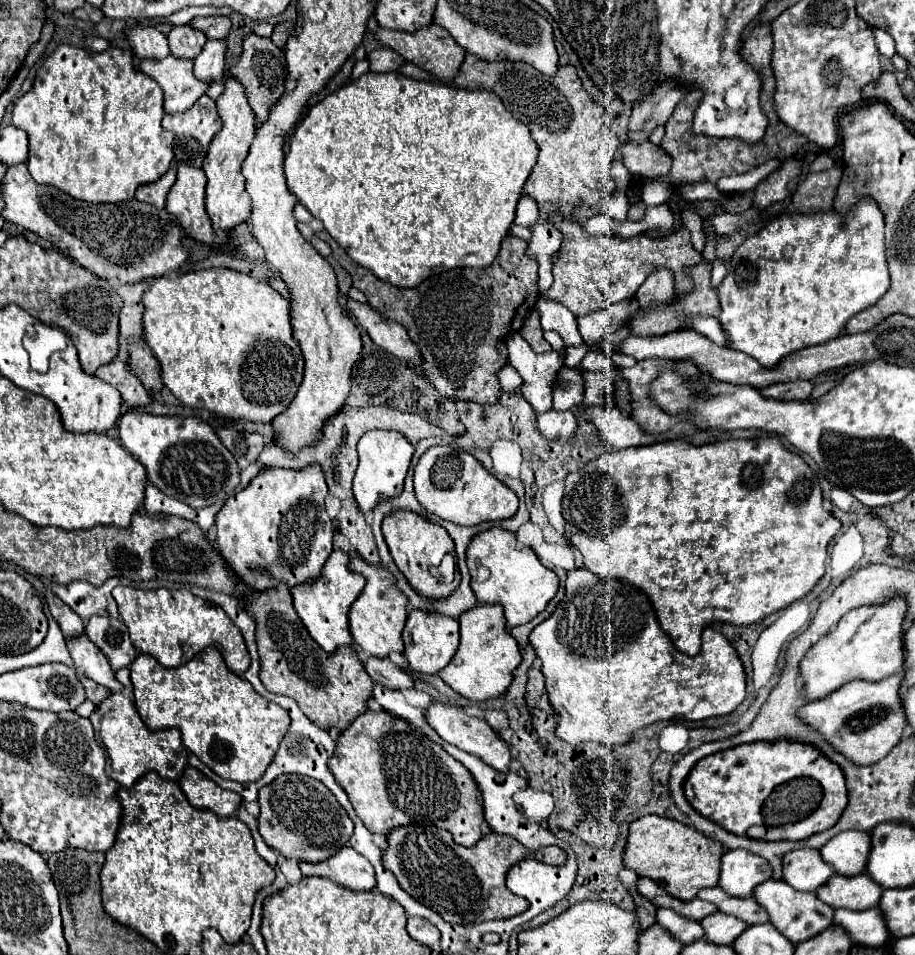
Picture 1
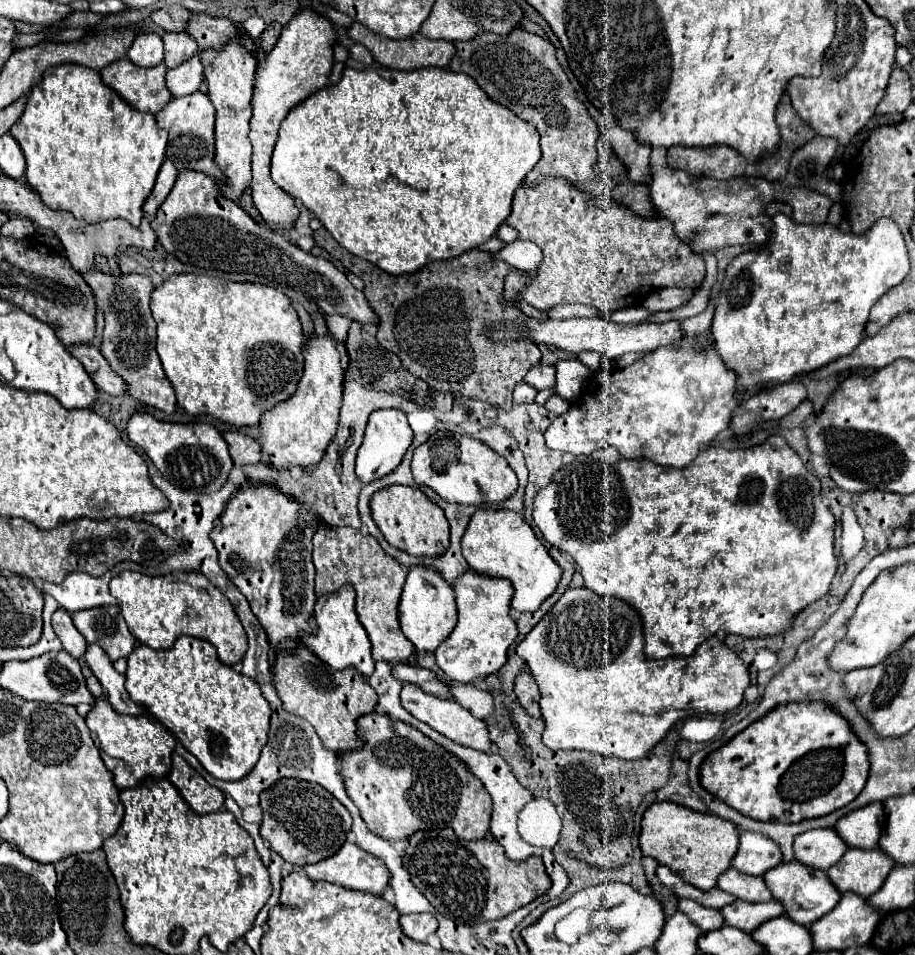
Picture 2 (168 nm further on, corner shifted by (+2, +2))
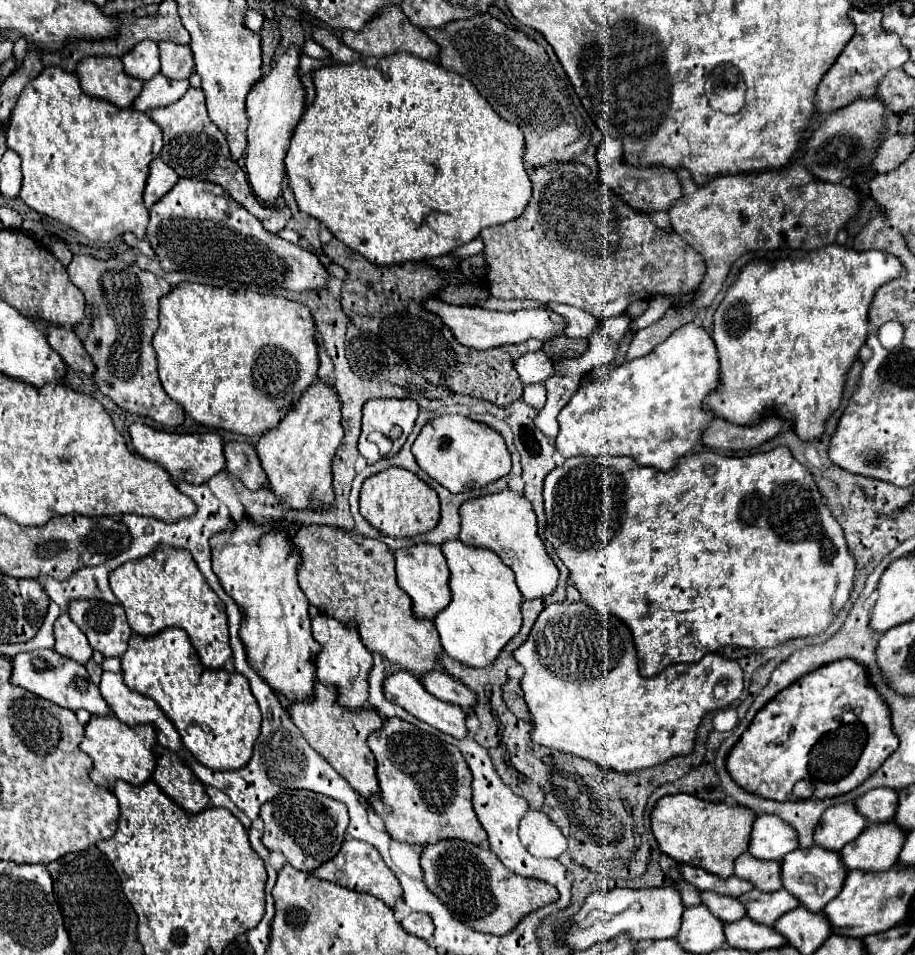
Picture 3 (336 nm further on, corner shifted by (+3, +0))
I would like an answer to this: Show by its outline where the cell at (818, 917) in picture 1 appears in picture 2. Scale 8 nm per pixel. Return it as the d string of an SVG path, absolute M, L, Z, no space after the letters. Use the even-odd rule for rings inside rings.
M794 861L780 863L778 867L774 867L774 871L766 871L764 881L774 901L778 901L784 907L784 915L804 927L812 925L820 917L830 913L840 901L840 893L834 891L834 885L830 883L830 879L826 879L824 871L810 871L810 867L802 867Z

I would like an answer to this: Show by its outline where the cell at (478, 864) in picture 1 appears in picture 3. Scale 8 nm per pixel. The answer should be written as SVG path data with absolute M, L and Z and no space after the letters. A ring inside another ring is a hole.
M457 839L427 845L421 853L421 867L429 891L453 911L455 919L491 935L513 931L525 915L559 899L559 891L553 885L515 875L489 847Z

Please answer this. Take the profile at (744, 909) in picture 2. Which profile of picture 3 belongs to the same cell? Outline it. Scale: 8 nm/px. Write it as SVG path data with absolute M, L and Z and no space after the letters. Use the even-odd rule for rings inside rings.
M751 889L749 893L739 897L747 907L747 915L763 925L773 925L781 915L801 905L797 897L793 897L787 889L779 889L773 893L765 893L761 889Z

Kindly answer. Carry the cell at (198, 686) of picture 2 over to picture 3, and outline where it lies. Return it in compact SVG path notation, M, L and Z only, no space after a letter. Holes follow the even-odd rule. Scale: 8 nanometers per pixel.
M177 627L161 629L161 633L155 633L153 637L131 635L129 647L121 657L121 667L125 685L137 693L143 693L145 697L151 697L163 709L163 713L179 731L183 745L199 763L211 767L213 771L231 771L247 765L261 727L261 713L255 697L249 693L249 681L245 681L245 677L239 673L227 673L225 669L205 669L187 633Z

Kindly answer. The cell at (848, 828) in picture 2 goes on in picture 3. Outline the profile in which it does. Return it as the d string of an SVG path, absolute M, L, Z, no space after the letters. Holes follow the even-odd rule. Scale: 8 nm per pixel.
M871 789L857 799L857 809L861 809L869 823L889 821L897 811L897 789Z

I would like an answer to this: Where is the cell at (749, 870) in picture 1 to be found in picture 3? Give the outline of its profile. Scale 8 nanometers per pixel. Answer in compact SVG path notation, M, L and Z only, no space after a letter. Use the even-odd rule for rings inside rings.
M759 815L753 825L749 853L757 859L781 861L799 847L797 831L777 815Z

